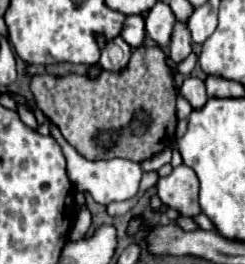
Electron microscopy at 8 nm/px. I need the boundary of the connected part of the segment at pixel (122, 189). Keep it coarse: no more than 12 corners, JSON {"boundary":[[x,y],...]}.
{"boundary":[[51,125],[75,189],[109,205],[139,193],[143,171],[127,159],[87,161]]}

